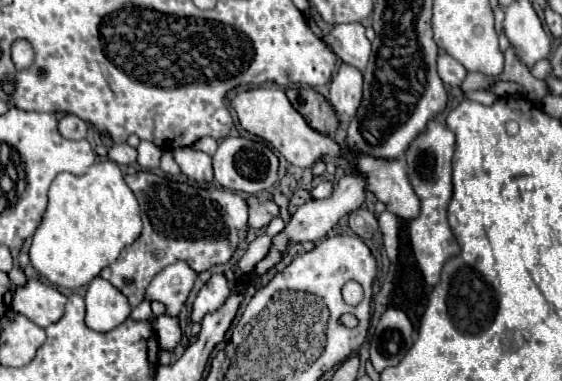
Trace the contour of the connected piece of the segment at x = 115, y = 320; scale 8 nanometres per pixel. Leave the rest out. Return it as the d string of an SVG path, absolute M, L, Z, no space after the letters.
M95 277L89 283L87 295L85 295L85 325L93 331L107 333L115 327L119 327L131 313L131 307L109 281Z

